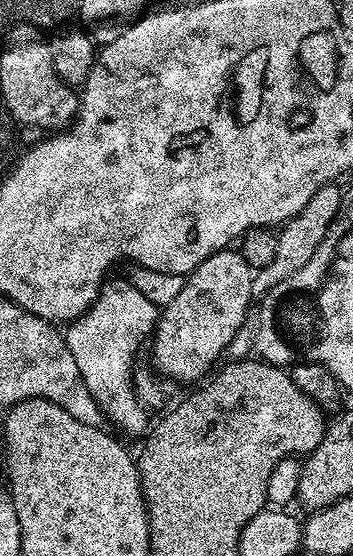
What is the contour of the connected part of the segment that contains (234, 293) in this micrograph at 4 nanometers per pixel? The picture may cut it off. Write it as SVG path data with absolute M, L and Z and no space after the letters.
M224 250L205 258L201 266L187 273L181 294L158 313L158 323L150 341L150 363L154 371L179 384L194 385L202 381L224 359L237 333L244 331L246 324L243 323L247 320L251 300L253 270L249 262L245 262L242 251Z

